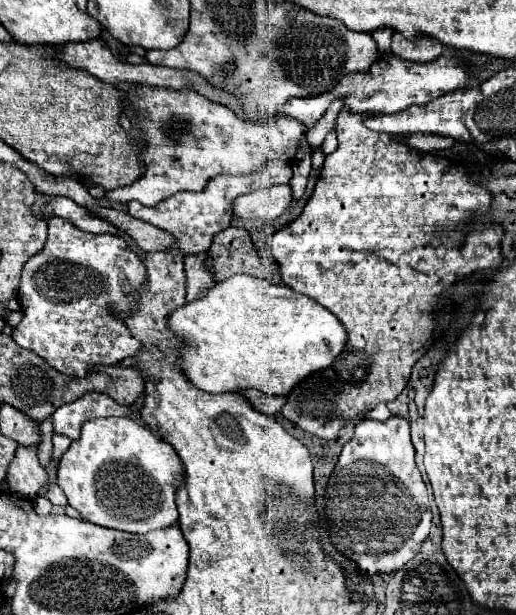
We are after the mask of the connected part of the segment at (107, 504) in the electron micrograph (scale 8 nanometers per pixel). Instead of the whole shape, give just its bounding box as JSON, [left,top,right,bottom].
[58,417,182,533]

